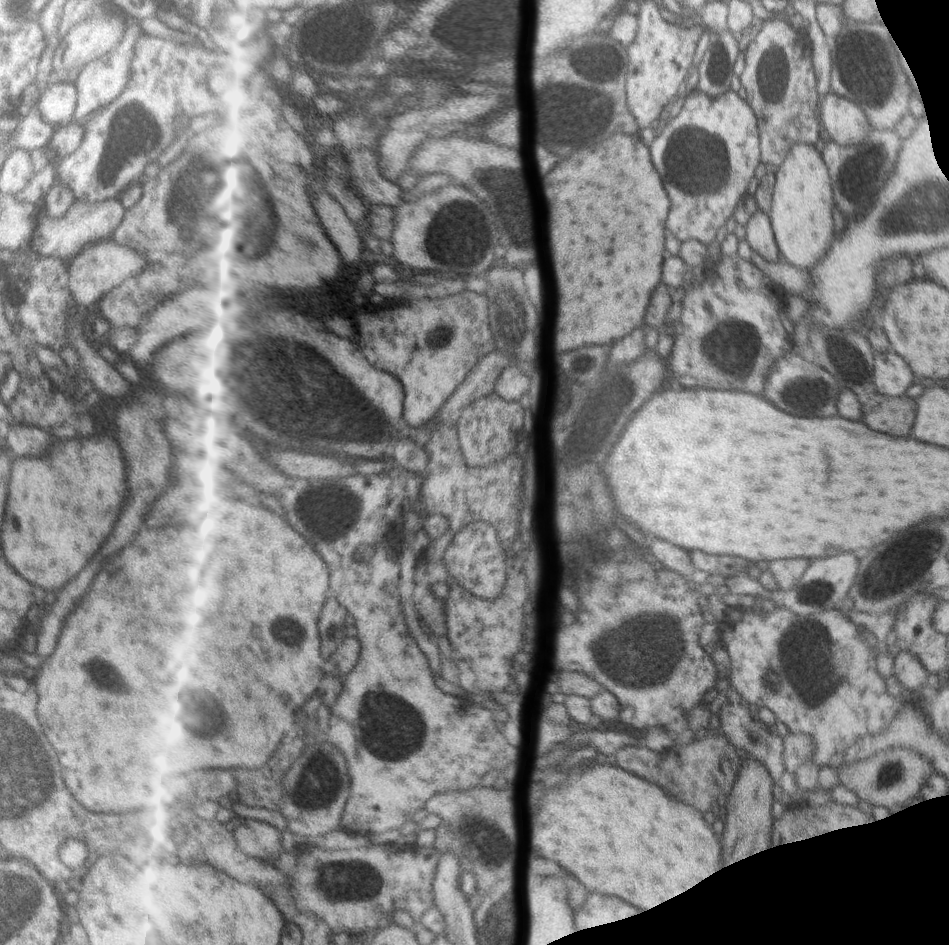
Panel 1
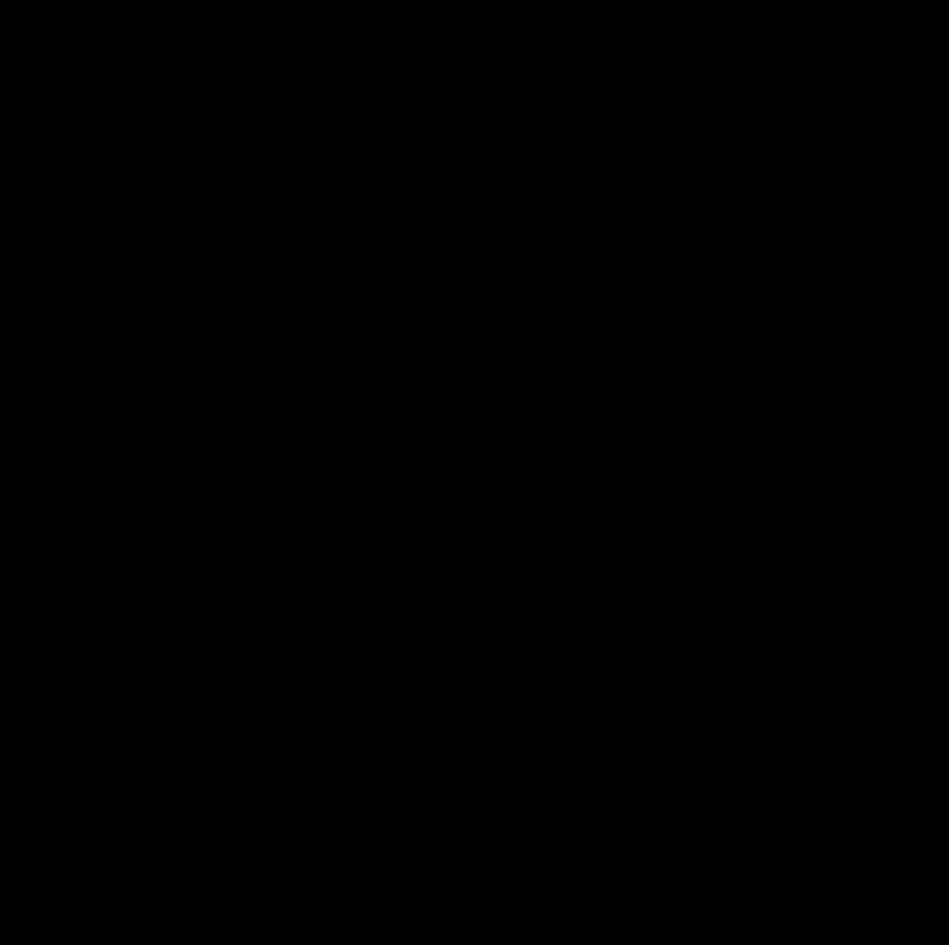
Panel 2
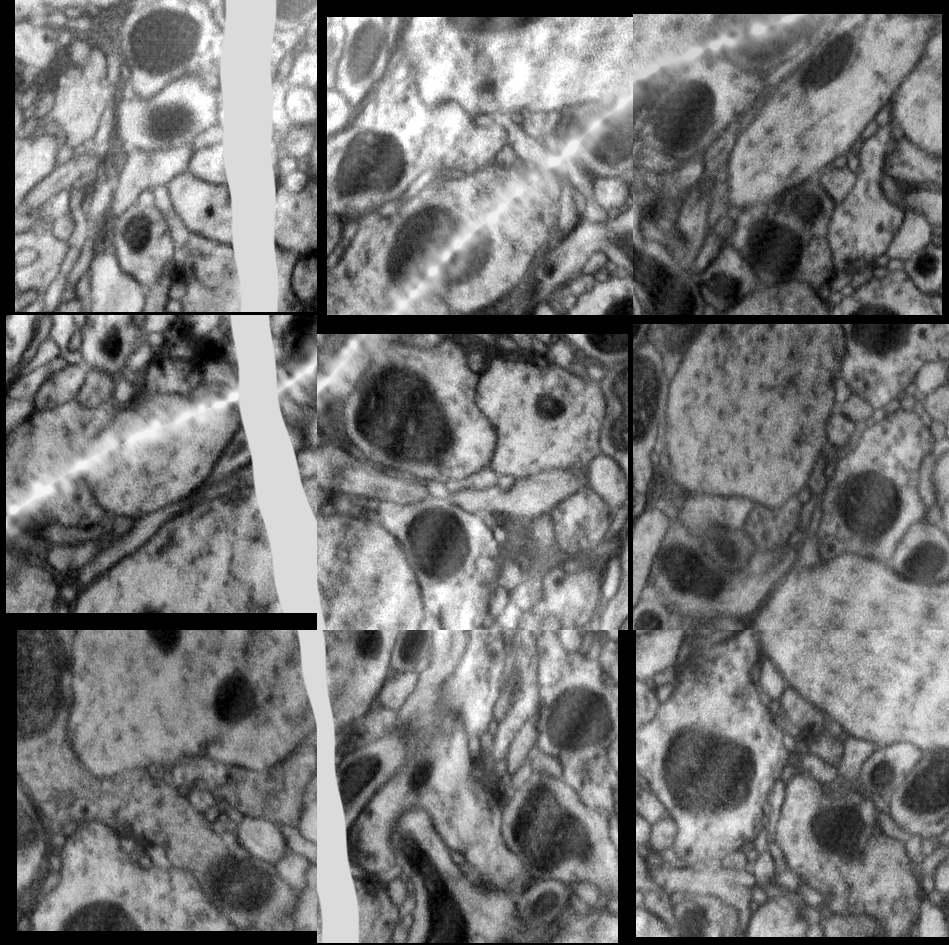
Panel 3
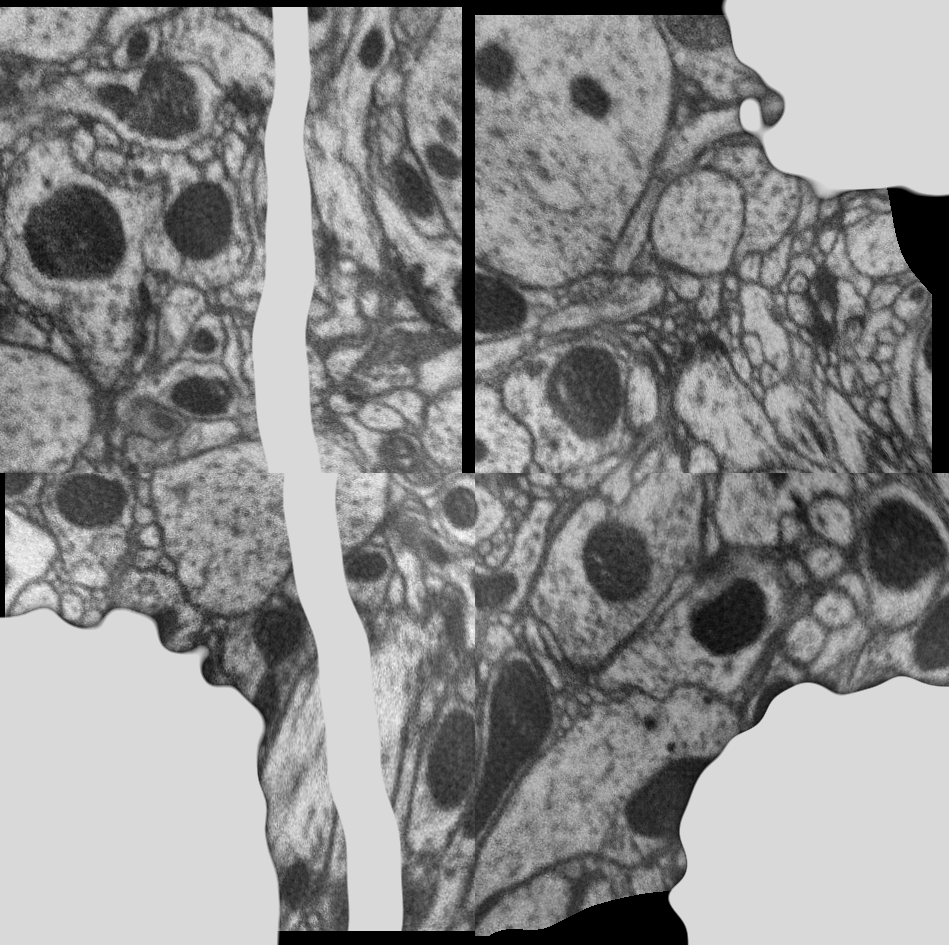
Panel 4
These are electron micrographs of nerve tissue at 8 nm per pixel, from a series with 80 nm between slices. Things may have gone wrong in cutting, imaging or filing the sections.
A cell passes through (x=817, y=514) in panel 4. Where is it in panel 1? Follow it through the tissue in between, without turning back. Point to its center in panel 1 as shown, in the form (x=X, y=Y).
(x=17, y=173)

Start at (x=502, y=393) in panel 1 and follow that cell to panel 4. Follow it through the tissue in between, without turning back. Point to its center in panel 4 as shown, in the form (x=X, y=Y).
(x=379, y=418)

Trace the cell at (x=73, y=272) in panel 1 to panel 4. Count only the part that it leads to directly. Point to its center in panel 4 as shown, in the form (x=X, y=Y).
(x=702, y=469)

